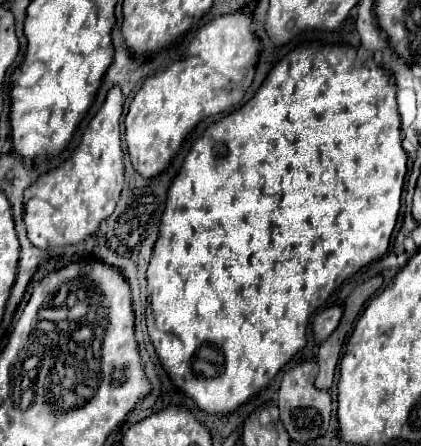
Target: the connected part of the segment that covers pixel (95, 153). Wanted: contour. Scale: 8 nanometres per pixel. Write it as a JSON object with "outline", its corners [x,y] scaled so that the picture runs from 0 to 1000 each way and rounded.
{"outline":[[[271,193],[257,206],[252,229],[209,278],[181,341],[143,368],[128,386],[105,390],[57,435],[57,502],[67,538],[95,556],[185,547],[209,529],[223,529],[285,448],[295,417],[295,368],[285,332],[285,260],[290,260],[290,206]]]}

